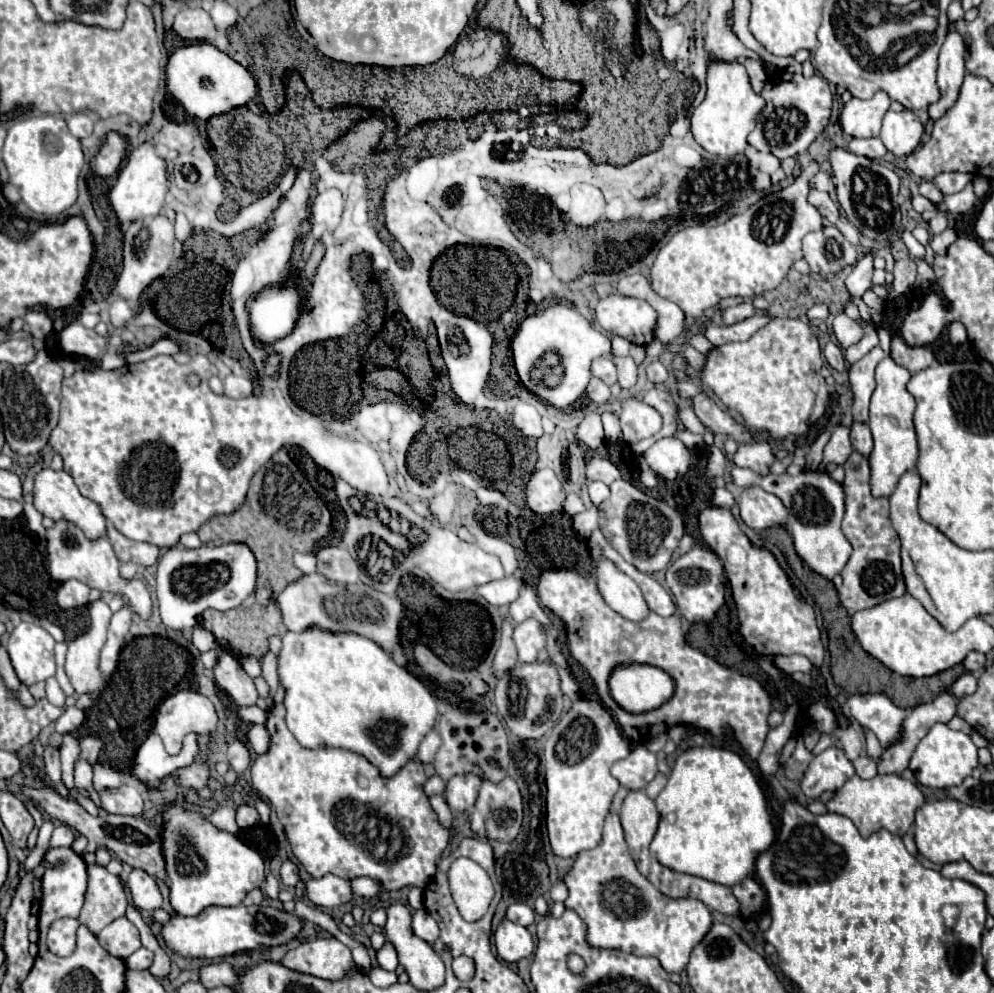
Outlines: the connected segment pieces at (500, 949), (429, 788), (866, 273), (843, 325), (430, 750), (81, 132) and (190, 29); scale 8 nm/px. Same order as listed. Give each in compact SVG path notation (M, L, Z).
M503 920L495 934L495 948L501 960L505 962L519 962L521 958L527 958L533 954L533 936L525 926L519 926L511 920Z
M437 774L431 776L427 780L427 784L425 784L425 794L427 796L435 796L435 794L443 794L443 792L445 792L445 782Z
M865 254L855 266L853 272L847 276L845 286L851 296L863 296L867 288L871 288L871 274L873 274L873 254Z
M841 312L841 314L835 318L835 322L833 322L833 332L835 332L837 340L839 340L839 346L847 350L849 346L857 344L857 342L863 338L865 328L863 328L861 322L857 322L857 320L849 318L845 312Z
M431 730L431 732L425 736L425 740L421 742L419 752L417 752L417 758L419 758L423 764L433 764L433 758L435 758L439 746L441 746L441 736L439 736L435 730Z
M77 112L73 114L69 120L67 120L67 126L69 126L69 132L75 136L75 138L87 138L91 136L93 132L93 120L83 114L83 112Z
M185 8L177 14L173 30L187 40L204 40L212 43L216 37L215 24L211 16L201 8Z

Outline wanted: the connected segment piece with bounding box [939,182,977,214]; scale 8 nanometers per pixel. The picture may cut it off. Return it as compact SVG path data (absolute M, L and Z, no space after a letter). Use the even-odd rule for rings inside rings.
M969 182L961 192L945 196L939 210L941 212L953 212L953 214L965 214L975 206L975 202L977 202L977 196L973 192L973 182Z

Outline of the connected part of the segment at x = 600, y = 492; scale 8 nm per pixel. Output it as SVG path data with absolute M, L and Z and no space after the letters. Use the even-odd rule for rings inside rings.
M591 482L589 484L589 498L595 506L599 506L601 502L605 502L609 498L609 486L605 486L603 482Z

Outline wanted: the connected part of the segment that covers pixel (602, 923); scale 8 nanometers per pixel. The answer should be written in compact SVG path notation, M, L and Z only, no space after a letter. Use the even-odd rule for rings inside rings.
M611 812L605 820L605 830L603 830L603 840L597 848L585 850L577 856L573 868L567 872L563 878L569 896L565 900L565 908L573 910L579 914L579 918L587 924L587 944L593 948L609 948L609 950L623 950L639 956L653 956L661 962L665 972L681 972L687 962L693 946L697 946L707 930L711 928L711 910L691 898L679 898L679 900L669 900L665 898L635 866L625 838L623 838L623 828L619 822L617 812Z

